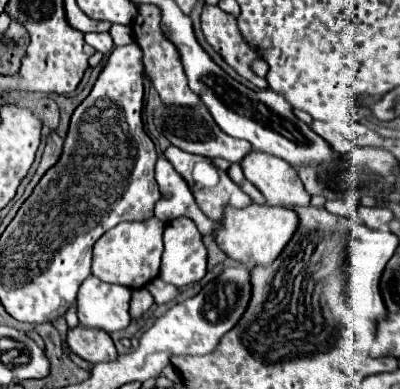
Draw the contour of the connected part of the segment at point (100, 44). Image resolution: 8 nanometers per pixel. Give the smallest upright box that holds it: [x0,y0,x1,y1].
[85,32,115,54]

